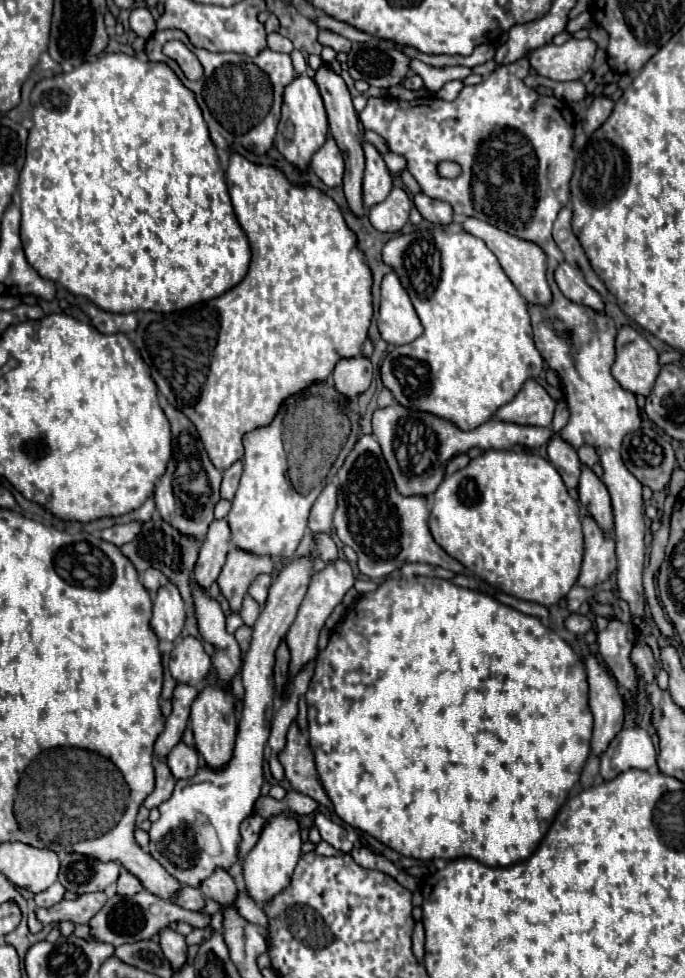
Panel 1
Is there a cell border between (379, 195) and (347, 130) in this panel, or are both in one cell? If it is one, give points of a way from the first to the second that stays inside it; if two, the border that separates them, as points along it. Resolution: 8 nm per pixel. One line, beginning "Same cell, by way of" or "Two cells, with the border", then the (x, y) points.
Two cells, with the border (362, 137), (360, 141), (364, 150), (364, 157), (366, 158), (362, 181), (362, 199), (363, 206), (366, 209)

